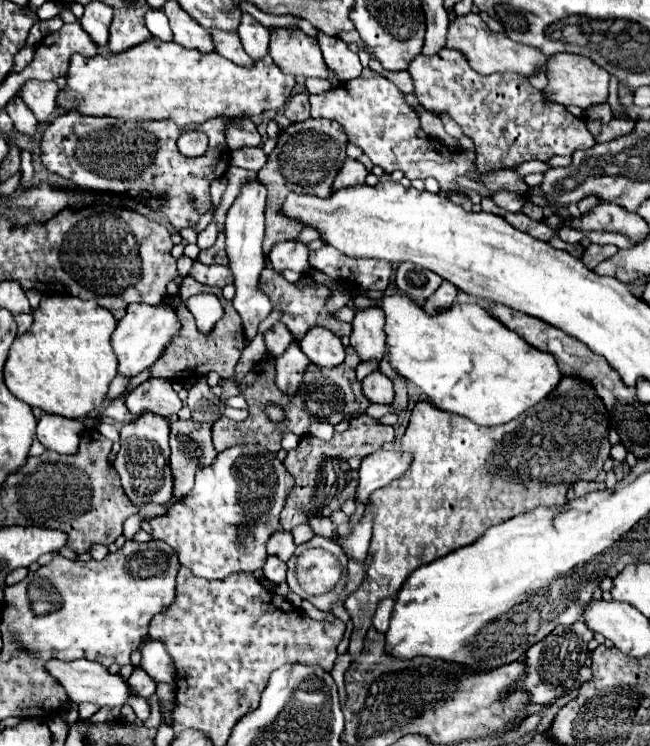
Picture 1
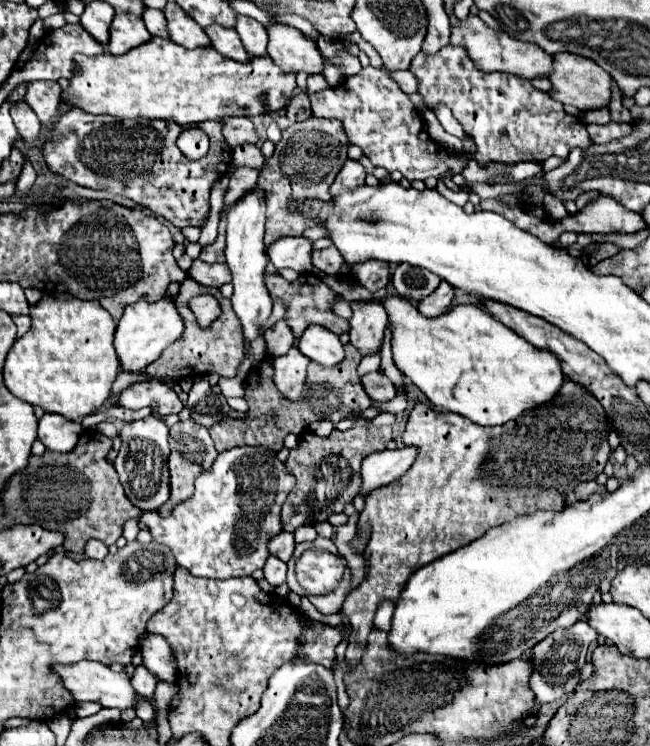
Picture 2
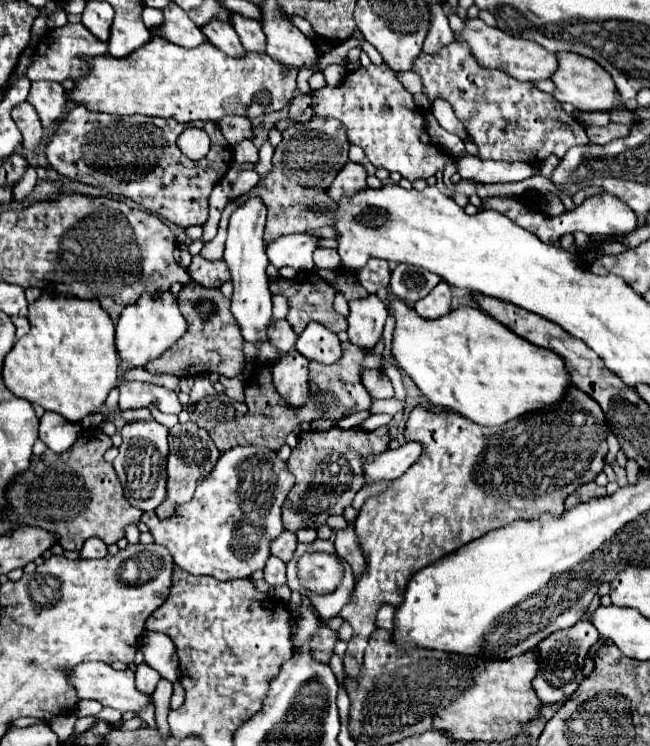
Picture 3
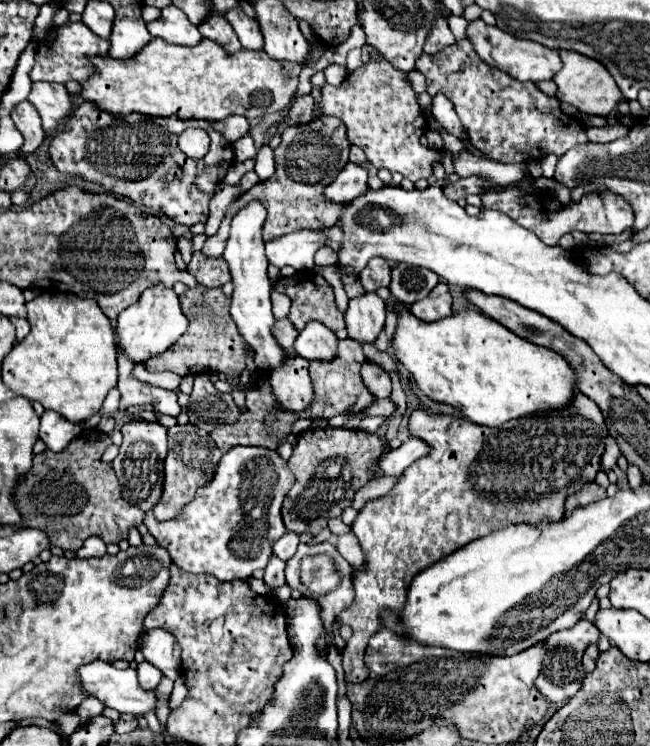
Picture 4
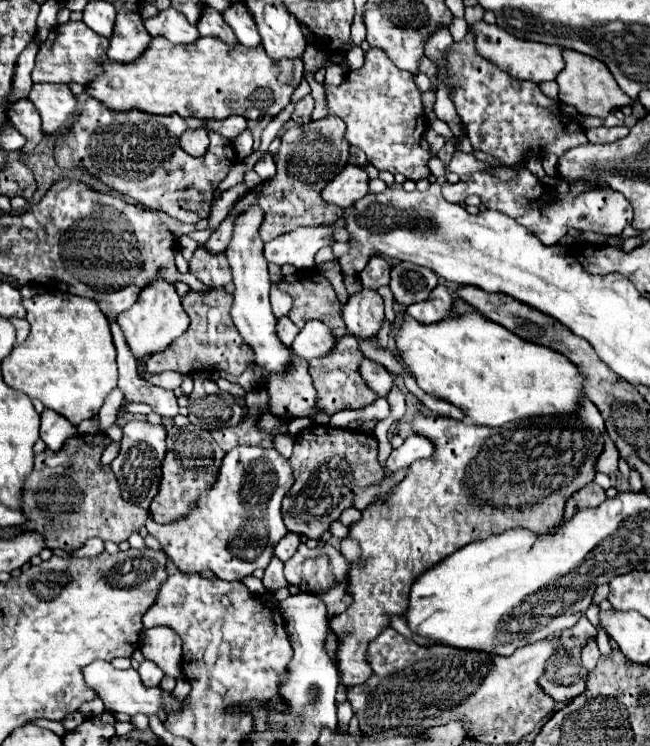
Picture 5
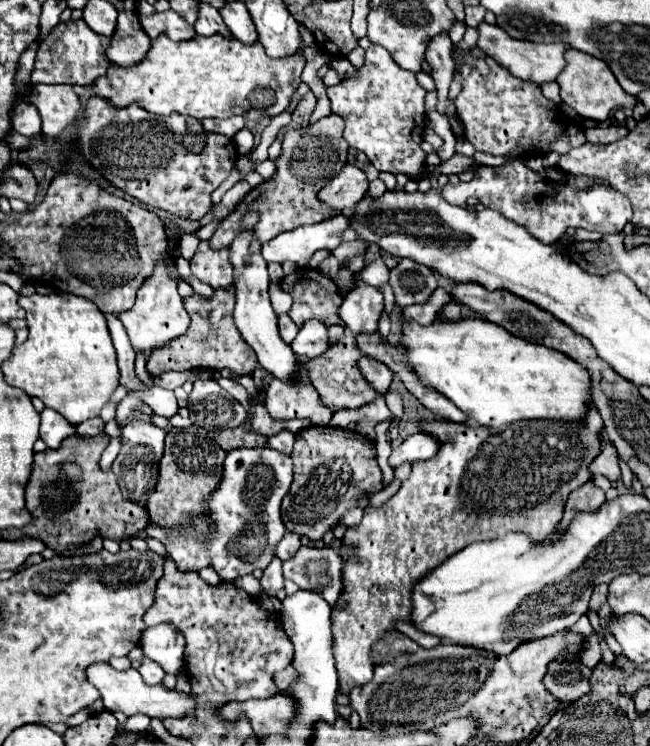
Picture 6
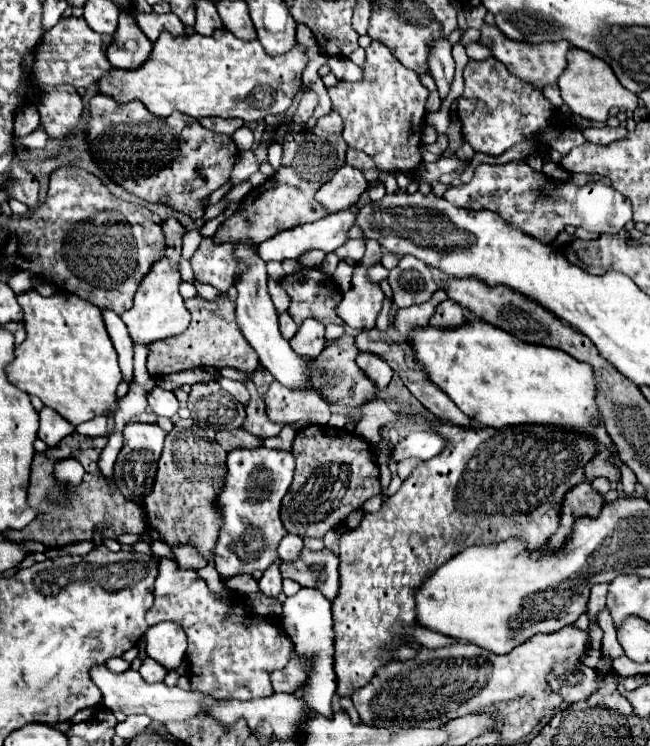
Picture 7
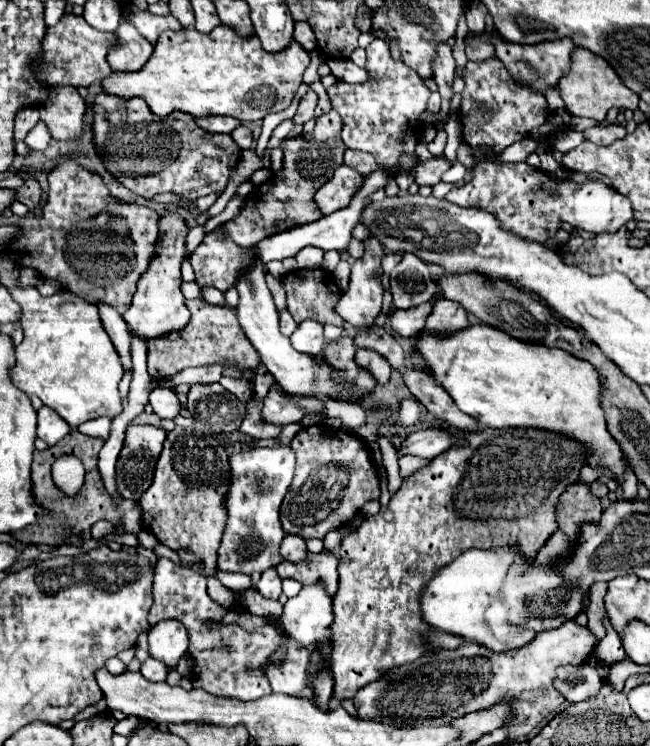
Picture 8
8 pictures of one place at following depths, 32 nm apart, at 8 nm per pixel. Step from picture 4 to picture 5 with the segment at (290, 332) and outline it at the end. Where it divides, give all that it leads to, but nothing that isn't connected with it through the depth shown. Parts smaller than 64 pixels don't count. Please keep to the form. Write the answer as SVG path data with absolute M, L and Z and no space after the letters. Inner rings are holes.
M282 316L282 318L278 318L276 332L278 332L278 338L282 340L282 344L286 344L290 348L294 338L296 338L296 334L298 334L298 328L292 324L292 320L288 316Z

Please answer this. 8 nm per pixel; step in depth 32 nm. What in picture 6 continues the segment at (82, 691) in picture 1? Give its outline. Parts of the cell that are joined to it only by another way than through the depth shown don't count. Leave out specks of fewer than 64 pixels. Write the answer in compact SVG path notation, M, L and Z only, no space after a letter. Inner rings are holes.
M100 662L100 664L92 664L86 670L86 676L100 690L104 708L110 712L122 712L126 716L146 714L150 718L166 720L166 718L184 718L196 710L196 696L186 694L186 692L178 692L178 690L170 690L162 684L148 686L148 684L144 684L140 672L134 668L130 668L126 672L118 672L114 668L110 668L106 662Z

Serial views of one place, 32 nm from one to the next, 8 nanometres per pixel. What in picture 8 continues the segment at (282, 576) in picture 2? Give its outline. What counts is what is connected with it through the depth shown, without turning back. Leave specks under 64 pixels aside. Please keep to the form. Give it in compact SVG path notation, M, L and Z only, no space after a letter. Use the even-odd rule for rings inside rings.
M268 568L266 572L262 572L262 578L260 582L256 584L258 592L264 596L264 598L270 598L270 600L278 600L278 596L282 594L282 580L278 578L276 570L274 568Z

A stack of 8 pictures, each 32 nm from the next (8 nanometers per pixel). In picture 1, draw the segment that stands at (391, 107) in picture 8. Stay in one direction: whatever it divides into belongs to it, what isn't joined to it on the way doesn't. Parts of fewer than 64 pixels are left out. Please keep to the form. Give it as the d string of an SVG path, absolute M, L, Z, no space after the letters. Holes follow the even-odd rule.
M364 68L358 78L334 90L312 94L312 118L332 118L340 122L348 140L360 146L372 164L384 168L388 174L402 170L410 180L426 180L432 176L446 192L458 192L454 182L456 176L464 176L474 164L472 150L450 150L438 140L418 138L420 121L415 110L388 78L370 68Z

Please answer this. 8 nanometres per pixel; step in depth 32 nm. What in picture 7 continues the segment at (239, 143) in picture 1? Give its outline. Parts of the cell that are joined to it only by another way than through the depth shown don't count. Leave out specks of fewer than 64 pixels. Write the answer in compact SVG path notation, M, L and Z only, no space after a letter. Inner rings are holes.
M208 118L208 120L198 120L204 128L212 130L212 132L220 132L226 136L232 136L236 128L240 128L244 122L236 120L236 118L228 118L228 120L216 120L216 118Z

